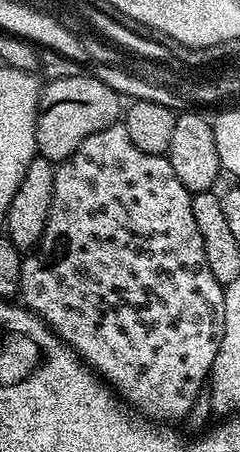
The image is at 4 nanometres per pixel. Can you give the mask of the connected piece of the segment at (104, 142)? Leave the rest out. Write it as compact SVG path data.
M115 124L88 136L88 140L84 140L84 144L80 144L80 148L76 148L76 152L55 169L48 224L38 245L22 259L18 294L21 305L67 342L131 411L154 424L178 424L174 422L180 421L197 404L198 393L201 390L203 393L210 377L216 352L220 352L220 340L224 340L224 288L216 276L212 276L212 268L208 268L204 240L200 240L200 228L196 228L196 216L192 216L192 193L172 170L167 155L142 152L132 142L132 136L128 136L125 124Z

